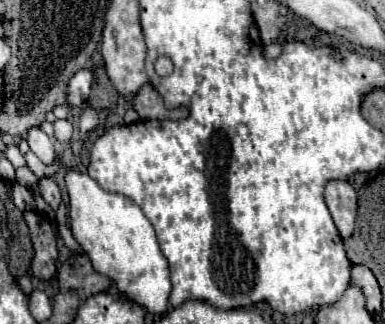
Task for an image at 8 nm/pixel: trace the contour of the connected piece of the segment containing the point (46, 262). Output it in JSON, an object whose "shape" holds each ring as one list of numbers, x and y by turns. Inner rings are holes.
{"shape":[[26,210,24,218,28,222,30,238,36,252,32,260,32,276,40,280,50,280,56,272,56,258,58,258,54,226,34,210]]}

